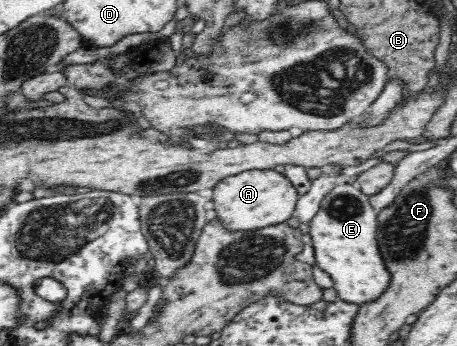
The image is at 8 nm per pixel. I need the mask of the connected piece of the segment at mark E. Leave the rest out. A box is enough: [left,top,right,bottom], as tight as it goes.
[309,180,391,307]

